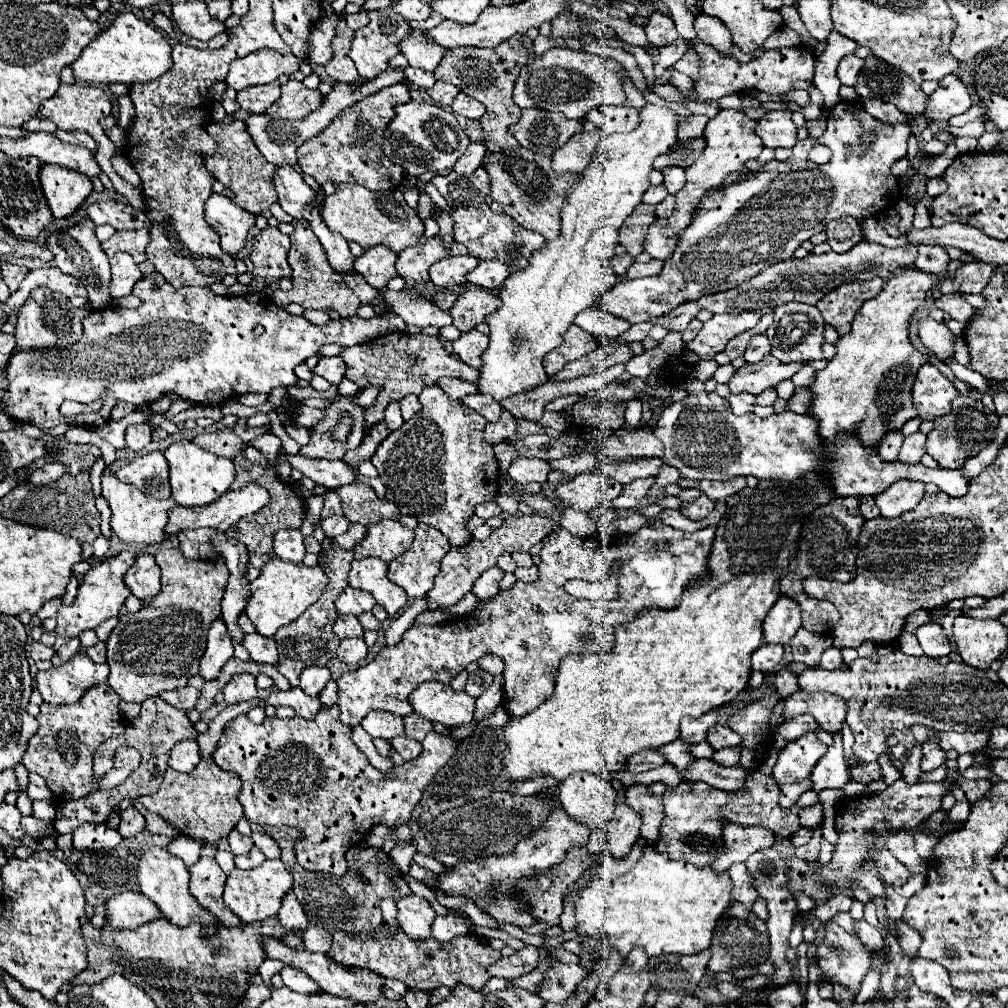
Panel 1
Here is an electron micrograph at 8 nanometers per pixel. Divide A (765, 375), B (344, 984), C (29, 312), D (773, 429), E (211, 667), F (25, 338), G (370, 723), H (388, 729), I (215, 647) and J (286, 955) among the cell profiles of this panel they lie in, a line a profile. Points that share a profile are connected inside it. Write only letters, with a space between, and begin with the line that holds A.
A
B J
C F
D
E I
G H

